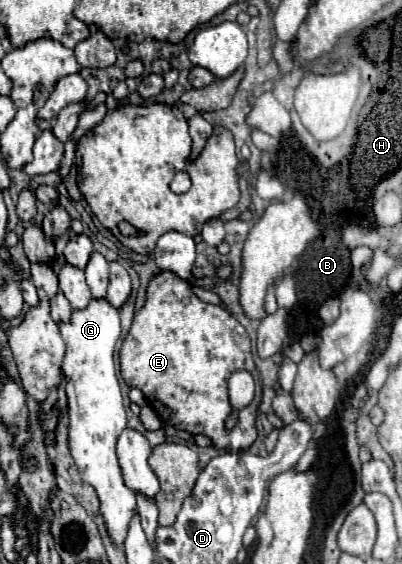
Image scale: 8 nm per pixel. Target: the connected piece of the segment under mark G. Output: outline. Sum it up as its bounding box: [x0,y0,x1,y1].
[58,298,136,546]

